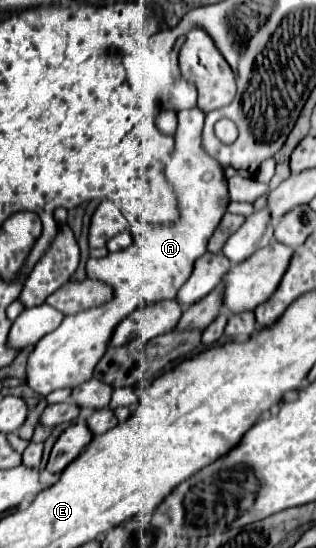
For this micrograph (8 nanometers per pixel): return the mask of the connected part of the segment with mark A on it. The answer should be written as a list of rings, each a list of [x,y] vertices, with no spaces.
[[[189,109],[179,111],[177,117],[179,127],[173,137],[175,147],[163,173],[175,191],[179,219],[171,225],[135,225],[137,229],[133,229],[133,245],[129,249],[87,261],[87,277],[109,285],[113,289],[113,297],[99,307],[67,315],[55,331],[35,345],[27,363],[27,383],[33,391],[49,395],[55,389],[73,389],[89,381],[95,365],[107,351],[107,343],[115,327],[143,305],[175,299],[181,285],[189,279],[195,259],[207,251],[207,241],[229,205],[227,179],[221,165],[207,155],[201,145],[205,113],[201,109]]]

